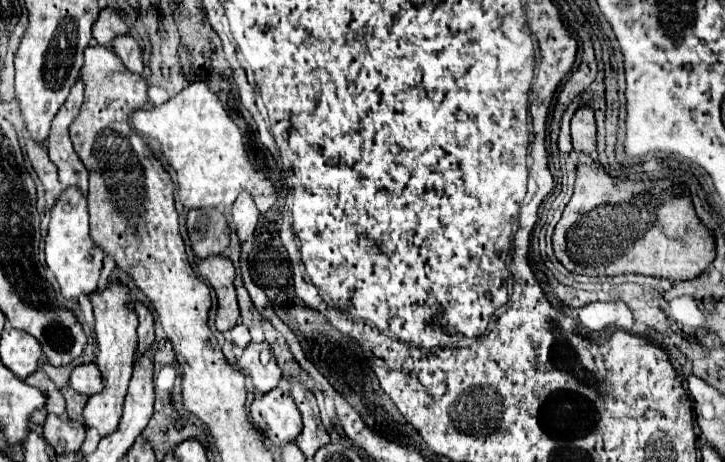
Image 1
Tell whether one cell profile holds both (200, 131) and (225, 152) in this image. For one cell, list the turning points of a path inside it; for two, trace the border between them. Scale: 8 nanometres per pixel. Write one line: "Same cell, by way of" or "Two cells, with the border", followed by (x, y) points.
Same cell, by way of (214, 141)

